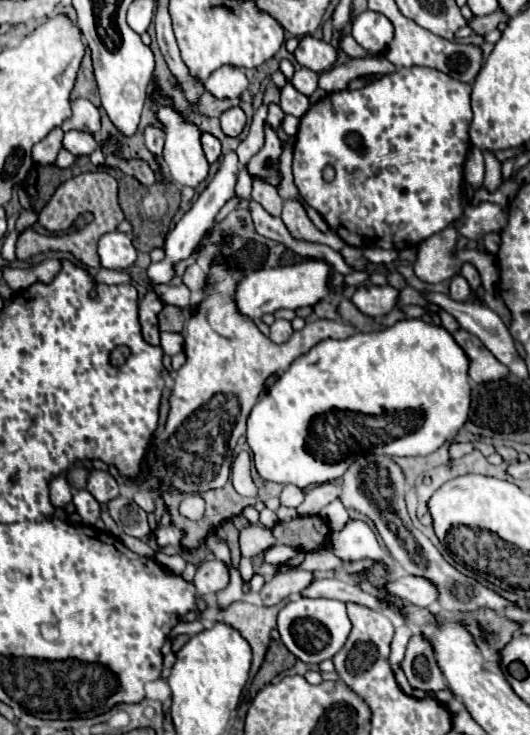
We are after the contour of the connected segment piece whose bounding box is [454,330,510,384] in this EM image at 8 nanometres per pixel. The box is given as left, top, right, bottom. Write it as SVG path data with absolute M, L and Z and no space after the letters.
M458 330L454 338L470 356L470 378L474 382L496 382L510 374L510 370L476 336L470 336L470 332Z

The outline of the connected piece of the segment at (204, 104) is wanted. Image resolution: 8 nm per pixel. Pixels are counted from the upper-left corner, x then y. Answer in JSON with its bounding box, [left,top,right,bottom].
[192,92,238,118]

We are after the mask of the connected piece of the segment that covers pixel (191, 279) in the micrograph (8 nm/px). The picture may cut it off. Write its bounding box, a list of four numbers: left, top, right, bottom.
[182,266,206,290]

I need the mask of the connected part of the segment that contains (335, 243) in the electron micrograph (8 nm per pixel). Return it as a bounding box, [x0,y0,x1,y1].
[282,200,346,250]

